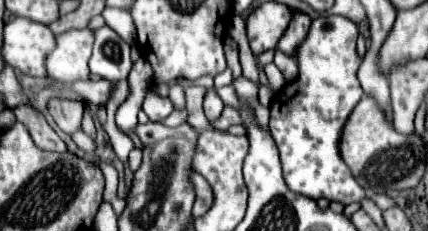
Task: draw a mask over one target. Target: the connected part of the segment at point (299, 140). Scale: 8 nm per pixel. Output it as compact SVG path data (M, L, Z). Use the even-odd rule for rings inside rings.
M344 16L316 18L310 26L310 34L306 36L306 42L302 42L302 50L298 50L300 72L296 82L290 82L286 84L286 88L276 92L270 104L270 132L278 142L284 180L294 192L314 200L328 198L328 200L338 200L342 204L350 204L366 198L366 190L356 182L352 170L348 168L348 164L340 154L340 138L342 138L344 124L348 122L348 116L352 114L354 106L360 102L364 94L356 79L358 68L362 64L362 56L358 56L356 52L356 30L358 26Z

